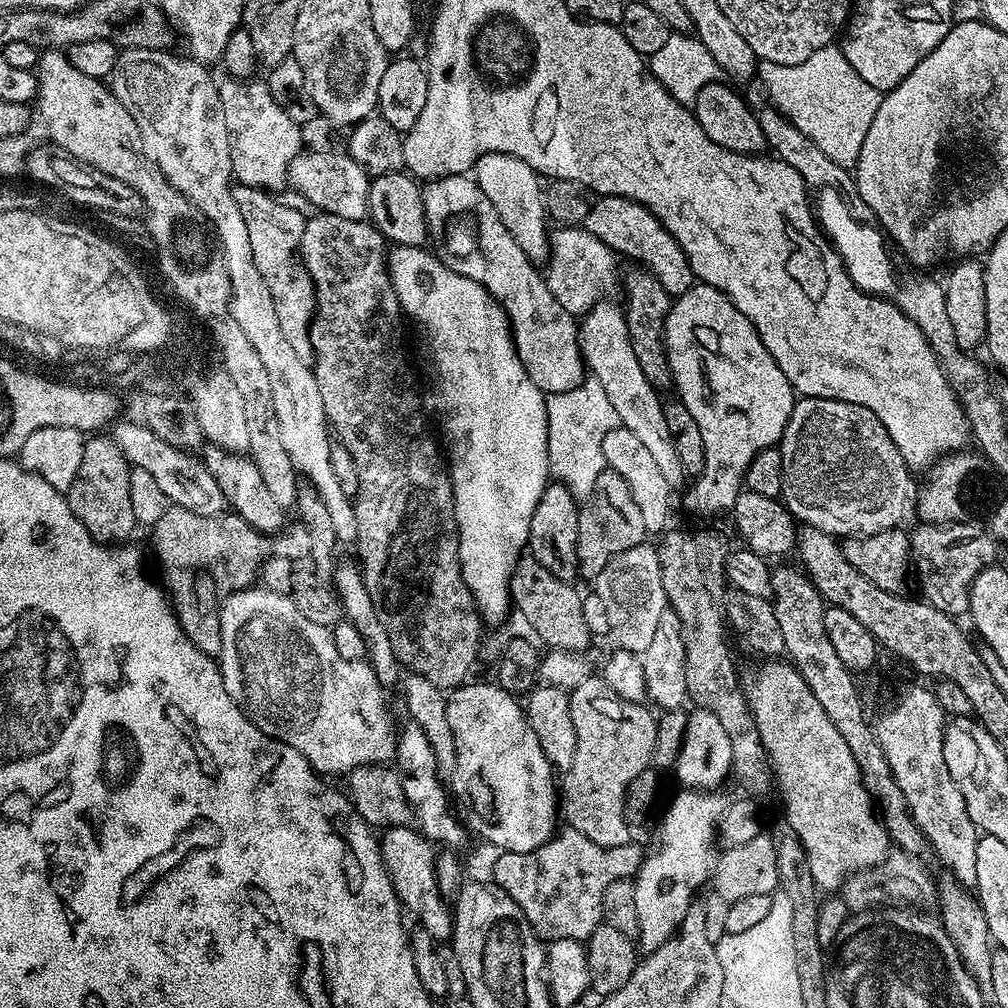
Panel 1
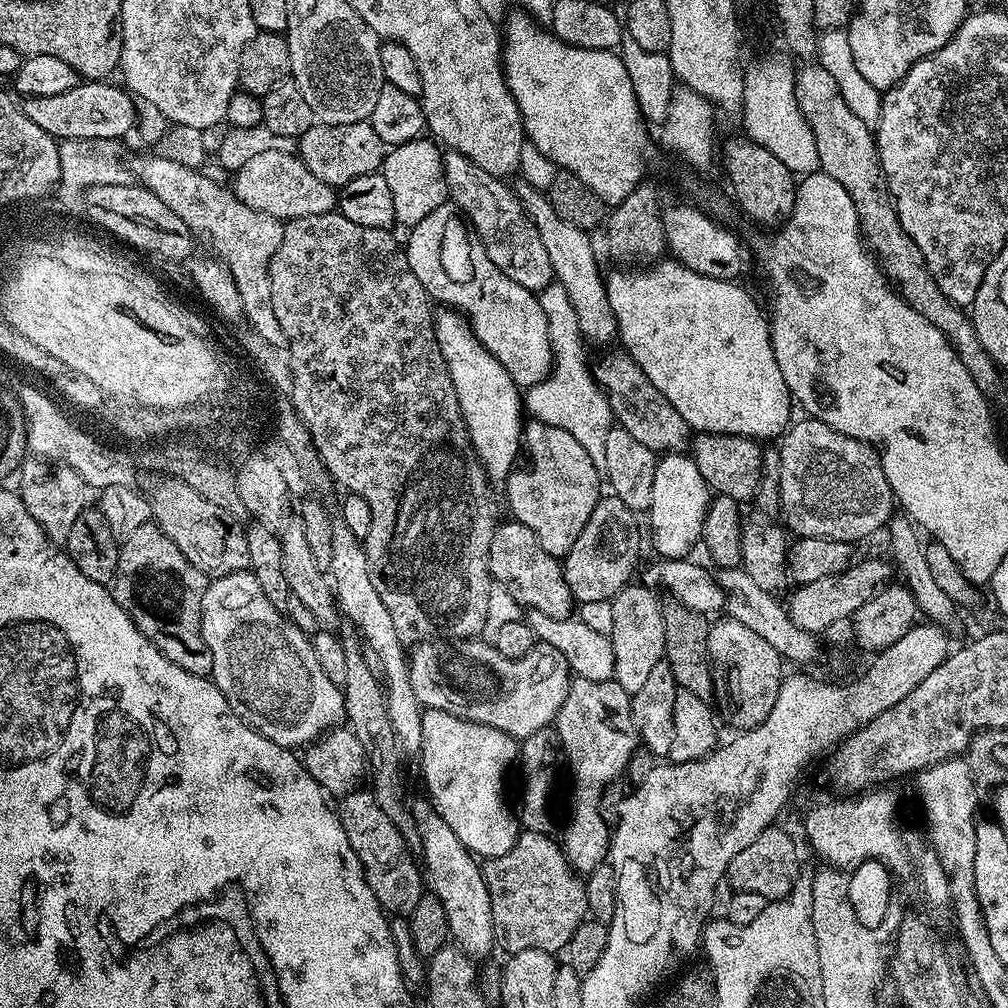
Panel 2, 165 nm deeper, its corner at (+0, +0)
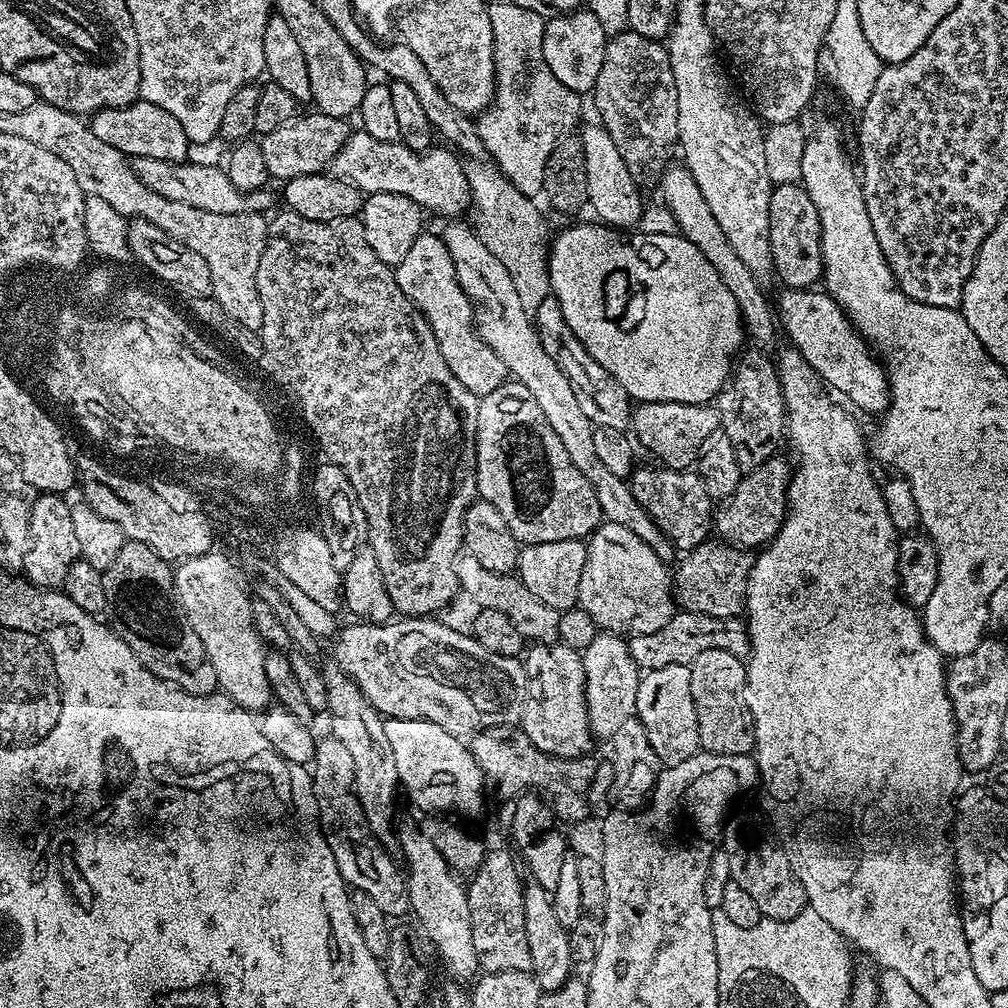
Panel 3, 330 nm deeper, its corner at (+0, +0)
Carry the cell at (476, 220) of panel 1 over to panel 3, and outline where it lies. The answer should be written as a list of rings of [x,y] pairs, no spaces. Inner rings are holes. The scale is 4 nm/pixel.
[[[421,234],[414,242],[414,246],[410,246],[410,254],[406,254],[401,264],[395,265],[394,271],[398,286],[407,294],[408,299],[421,309],[425,316],[434,317],[437,329],[444,328],[443,339],[446,342],[441,343],[440,352],[444,355],[450,370],[460,379],[462,386],[466,386],[466,390],[470,390],[478,398],[483,398],[496,389],[498,380],[492,373],[491,366],[484,364],[483,358],[480,357],[480,351],[484,352],[486,347],[484,341],[474,331],[474,326],[472,330],[469,293],[459,284],[455,266],[447,246],[439,235]]]

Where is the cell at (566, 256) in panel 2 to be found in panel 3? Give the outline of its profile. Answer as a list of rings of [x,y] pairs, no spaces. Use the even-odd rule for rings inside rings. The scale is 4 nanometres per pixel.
[[[396,42],[392,46],[386,46],[390,44],[378,44],[375,48],[374,54],[363,55],[363,61],[365,65],[377,68],[388,74],[390,78],[406,82],[408,86],[414,90],[414,94],[417,95],[419,102],[422,105],[422,110],[426,113],[426,118],[430,119],[433,129],[446,139],[449,145],[452,145],[461,155],[464,155],[469,161],[470,159],[476,162],[488,162],[490,153],[487,149],[487,144],[483,140],[483,137],[477,132],[474,132],[475,124],[473,119],[469,116],[465,116],[454,106],[450,105],[450,102],[446,101],[445,96],[436,87],[433,79],[430,78],[426,72],[426,68],[422,66],[421,60],[408,46],[403,42]]]

